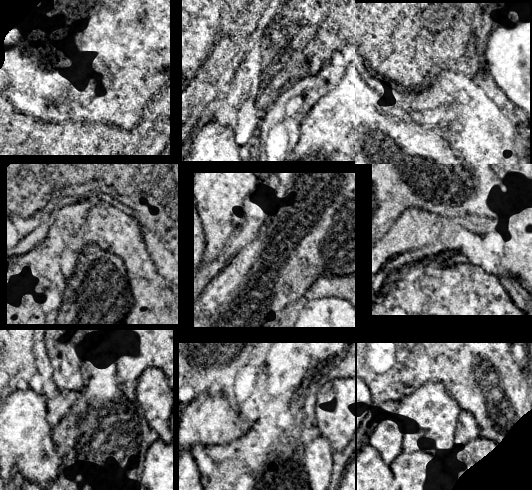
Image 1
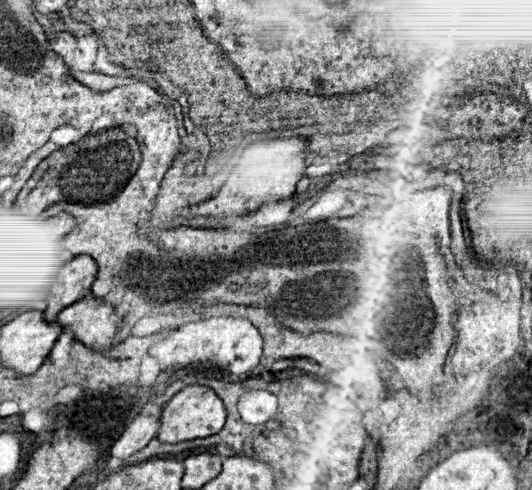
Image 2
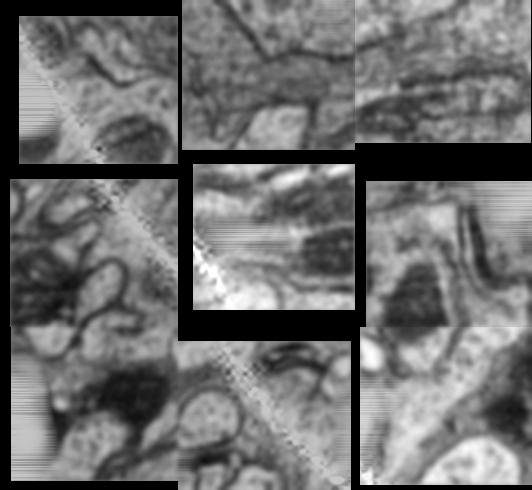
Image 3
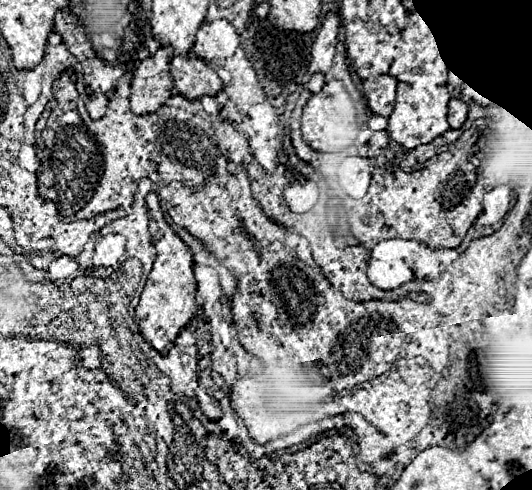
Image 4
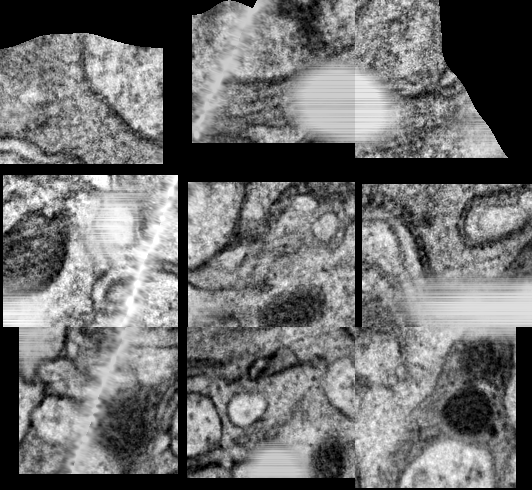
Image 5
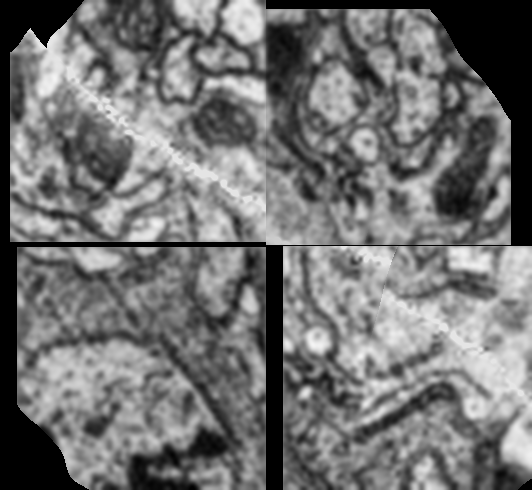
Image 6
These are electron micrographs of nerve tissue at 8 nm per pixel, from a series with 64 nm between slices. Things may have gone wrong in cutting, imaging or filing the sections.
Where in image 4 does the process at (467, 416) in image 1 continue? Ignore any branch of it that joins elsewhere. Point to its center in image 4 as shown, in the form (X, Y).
(459, 111)

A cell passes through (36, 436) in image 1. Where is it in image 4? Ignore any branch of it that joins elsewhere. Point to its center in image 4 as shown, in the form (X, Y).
(24, 15)

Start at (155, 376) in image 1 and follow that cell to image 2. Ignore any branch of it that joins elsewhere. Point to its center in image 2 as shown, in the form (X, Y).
(73, 282)

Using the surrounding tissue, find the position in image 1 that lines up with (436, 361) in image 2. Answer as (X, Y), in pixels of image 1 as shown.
(487, 177)

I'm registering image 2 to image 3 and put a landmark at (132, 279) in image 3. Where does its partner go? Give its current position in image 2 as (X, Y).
(102, 272)

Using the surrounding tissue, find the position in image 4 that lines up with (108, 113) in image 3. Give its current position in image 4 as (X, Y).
(23, 186)

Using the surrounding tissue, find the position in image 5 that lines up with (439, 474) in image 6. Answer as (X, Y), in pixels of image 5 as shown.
(489, 234)

